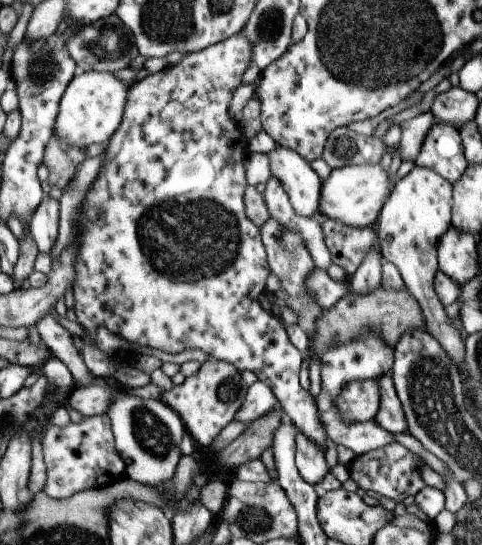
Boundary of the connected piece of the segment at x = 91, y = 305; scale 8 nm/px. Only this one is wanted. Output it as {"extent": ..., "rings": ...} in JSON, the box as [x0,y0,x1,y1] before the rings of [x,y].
{"extent":[72,31,326,451],"rings":[[[240,31],[200,51],[183,54],[178,63],[168,65],[154,74],[148,74],[128,87],[120,123],[116,131],[104,143],[104,157],[102,157],[98,173],[88,186],[82,203],[78,206],[79,236],[77,237],[77,252],[73,259],[72,308],[75,313],[75,322],[83,329],[81,339],[88,345],[92,346],[95,343],[96,327],[104,325],[110,333],[126,340],[133,347],[150,347],[150,349],[160,349],[166,353],[200,349],[208,357],[231,363],[240,372],[242,370],[251,371],[274,394],[277,403],[283,410],[285,419],[291,421],[297,431],[301,431],[308,439],[316,442],[324,451],[326,435],[318,420],[317,407],[310,394],[298,384],[298,371],[300,371],[299,365],[302,363],[302,357],[287,338],[281,321],[264,311],[256,298],[260,293],[267,292],[264,283],[268,277],[269,267],[266,263],[267,257],[260,239],[259,228],[250,221],[249,217],[246,217],[244,211],[243,193],[246,181],[242,161],[247,152],[247,138],[241,127],[238,127],[238,123],[229,116],[228,109],[232,92],[241,83],[242,73],[250,61],[250,42]]]}

